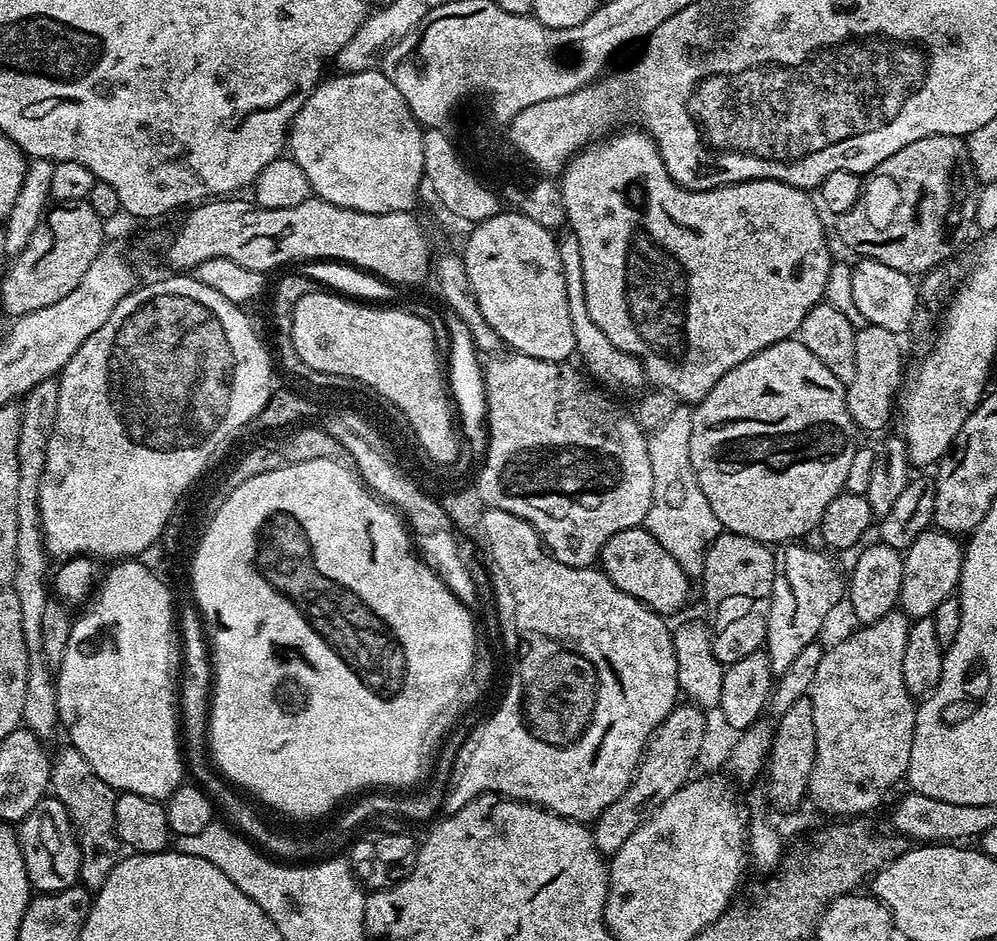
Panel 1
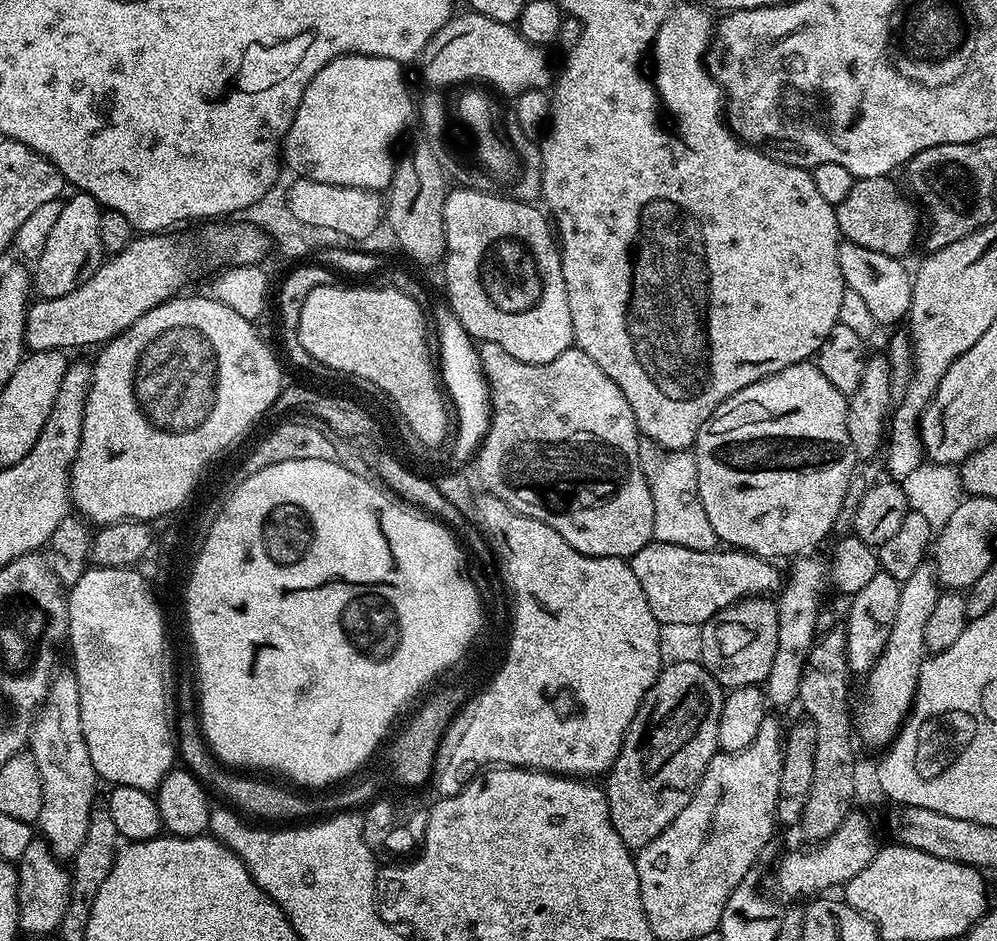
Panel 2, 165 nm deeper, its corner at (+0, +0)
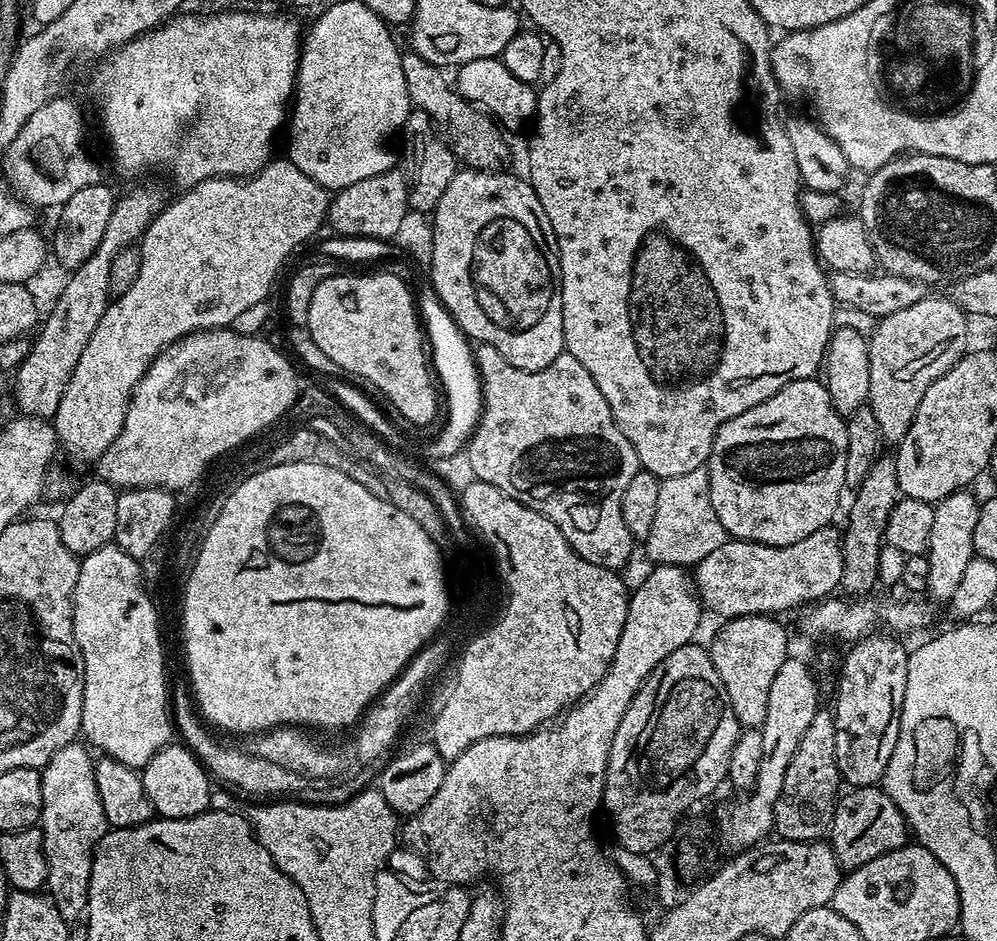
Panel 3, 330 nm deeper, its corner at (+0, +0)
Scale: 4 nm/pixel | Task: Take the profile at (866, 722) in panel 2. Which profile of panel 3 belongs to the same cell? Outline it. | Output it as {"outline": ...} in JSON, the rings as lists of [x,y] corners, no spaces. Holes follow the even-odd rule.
{"outline":[[[961,490],[950,494],[934,507],[934,527],[930,529],[930,542],[926,557],[929,562],[927,595],[933,601],[951,601],[955,588],[960,585],[966,565],[974,555],[974,526],[978,523],[981,502],[971,491]]]}

